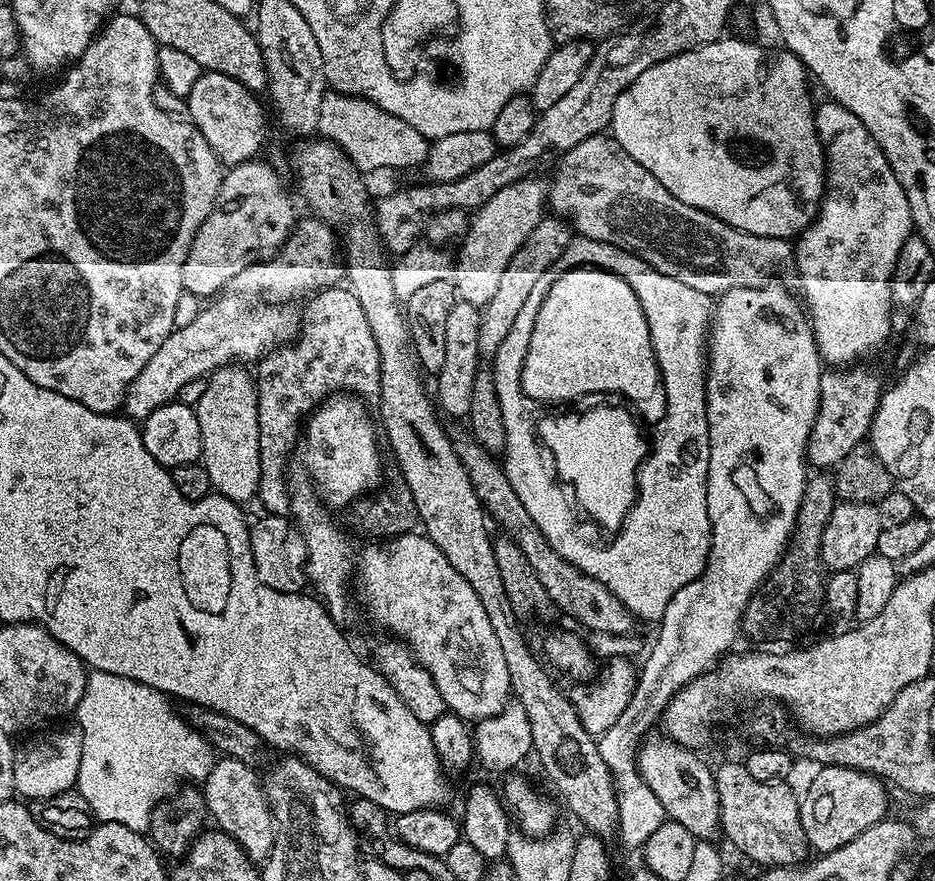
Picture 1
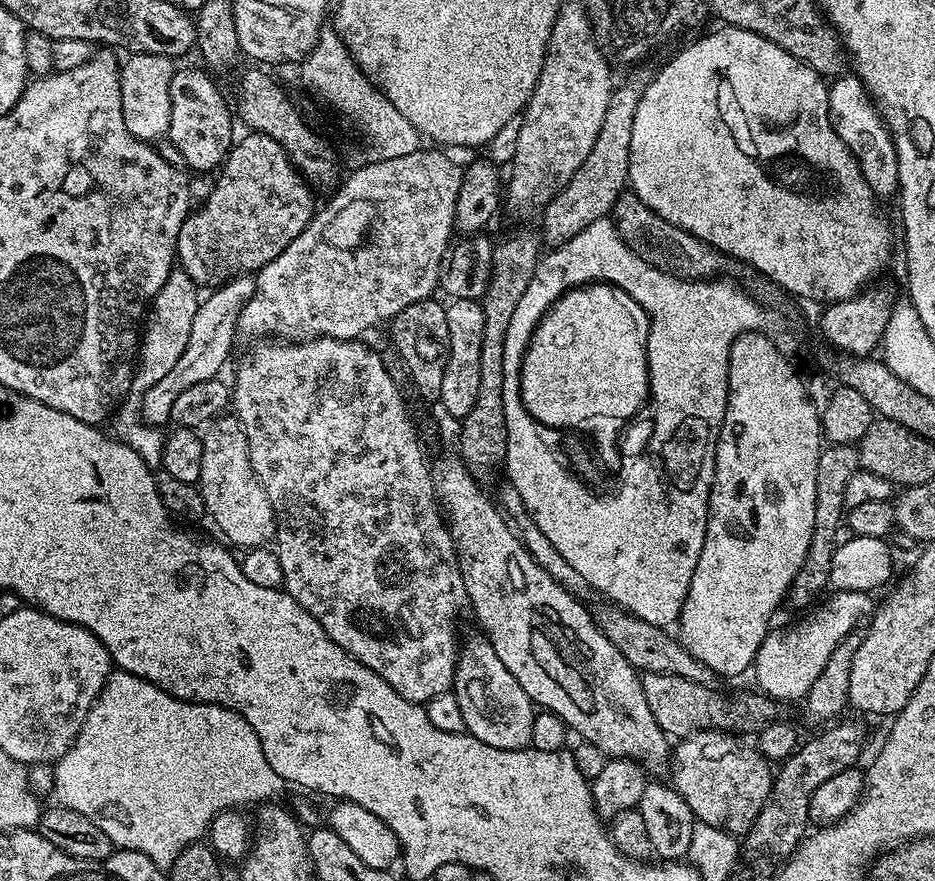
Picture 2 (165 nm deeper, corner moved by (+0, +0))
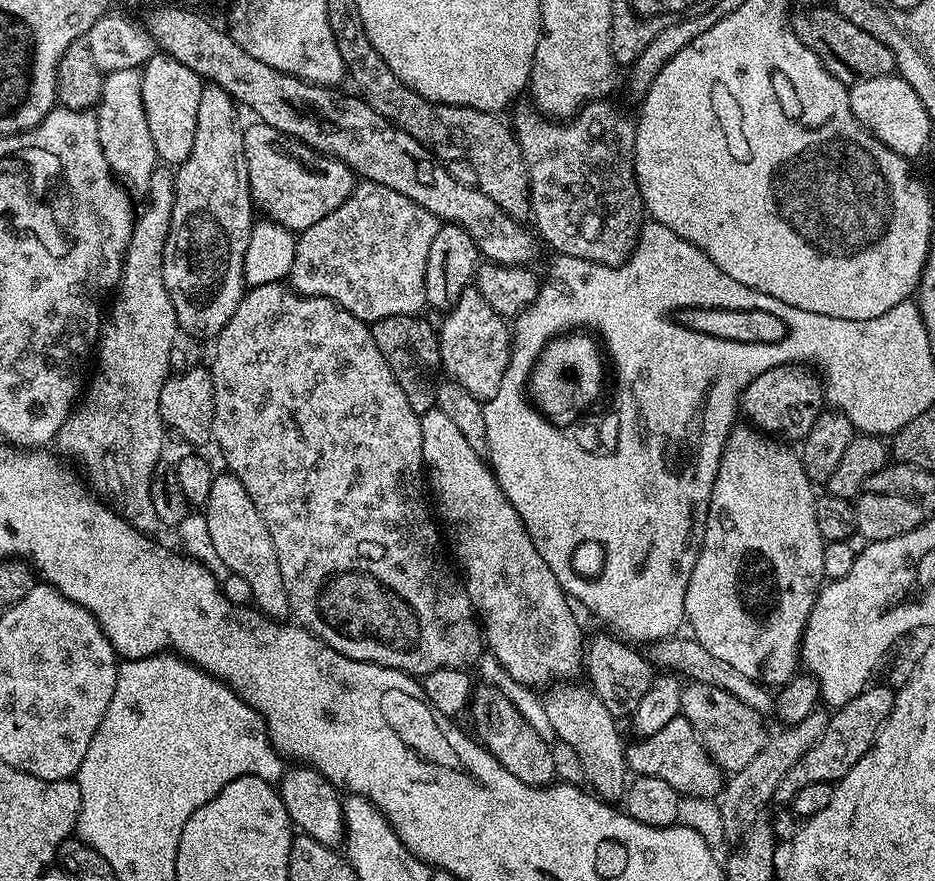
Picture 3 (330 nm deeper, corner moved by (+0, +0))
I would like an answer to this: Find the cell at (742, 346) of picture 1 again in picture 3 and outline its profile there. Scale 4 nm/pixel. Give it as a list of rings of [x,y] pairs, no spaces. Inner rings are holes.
[[[751,426],[743,427],[733,427],[728,433],[728,441],[720,459],[714,490],[710,494],[710,502],[708,503],[704,542],[698,558],[694,562],[690,582],[686,586],[684,615],[687,627],[692,627],[691,635],[702,646],[706,646],[706,650],[710,650],[710,654],[714,654],[714,658],[722,658],[722,662],[734,666],[734,670],[738,670],[738,674],[746,674],[746,678],[758,680],[765,686],[779,686],[786,683],[798,668],[800,640],[804,637],[804,627],[810,618],[810,610],[816,601],[816,593],[820,591],[826,580],[822,570],[822,554],[824,553],[826,542],[818,530],[818,518],[816,517],[818,492],[814,487],[814,483],[806,474],[801,460],[801,453],[791,443],[779,438],[773,438],[771,435]]]

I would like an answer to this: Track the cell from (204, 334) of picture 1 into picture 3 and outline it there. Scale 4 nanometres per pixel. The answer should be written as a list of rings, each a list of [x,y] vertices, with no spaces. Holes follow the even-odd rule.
[[[369,180],[357,183],[353,187],[352,193],[346,198],[346,202],[342,202],[342,206],[338,206],[338,210],[326,214],[326,218],[322,218],[322,222],[314,222],[314,226],[310,226],[296,236],[290,287],[293,292],[298,292],[301,296],[317,296],[333,300],[339,308],[344,308],[365,322],[375,322],[391,316],[415,316],[421,311],[420,307],[423,309],[426,304],[426,254],[430,254],[430,245],[434,243],[434,234],[438,234],[441,223],[438,217],[430,214],[430,210],[418,206],[418,202],[410,202],[410,198],[398,194],[398,190],[390,190],[390,186],[382,186]]]

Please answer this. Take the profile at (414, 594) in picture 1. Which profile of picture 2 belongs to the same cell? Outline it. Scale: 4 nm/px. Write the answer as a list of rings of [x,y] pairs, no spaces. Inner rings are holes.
[[[483,635],[463,641],[456,661],[451,691],[462,706],[464,727],[469,736],[502,750],[527,748],[532,742],[532,723],[536,717],[532,699],[518,686],[514,674],[502,666],[502,658],[494,654],[494,646]]]

